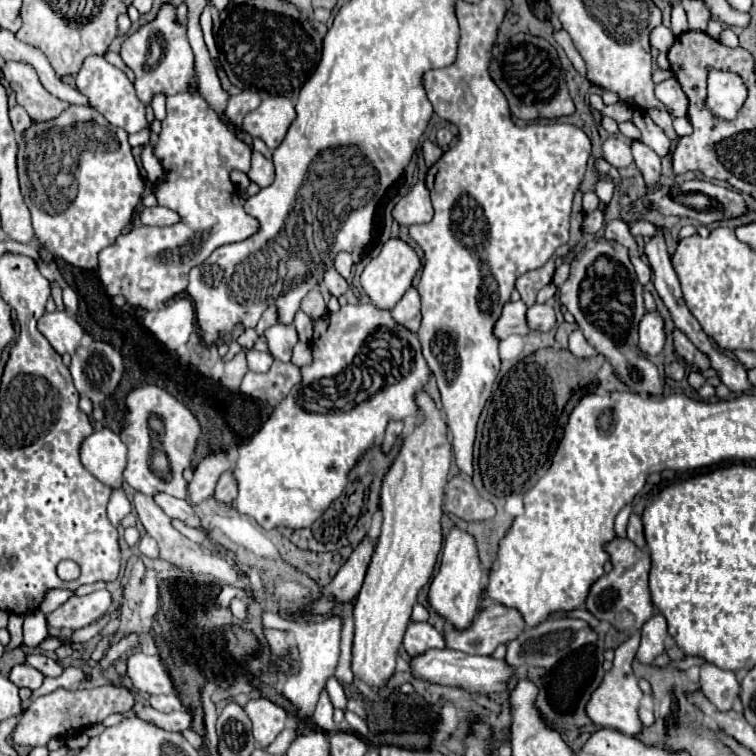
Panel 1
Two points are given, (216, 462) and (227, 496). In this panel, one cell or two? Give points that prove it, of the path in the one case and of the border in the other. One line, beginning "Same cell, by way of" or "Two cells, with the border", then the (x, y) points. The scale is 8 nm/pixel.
Two cells, with the border (212, 497), (214, 495), (216, 484), (219, 480), (219, 477), (225, 471), (227, 471), (227, 469), (233, 467)

